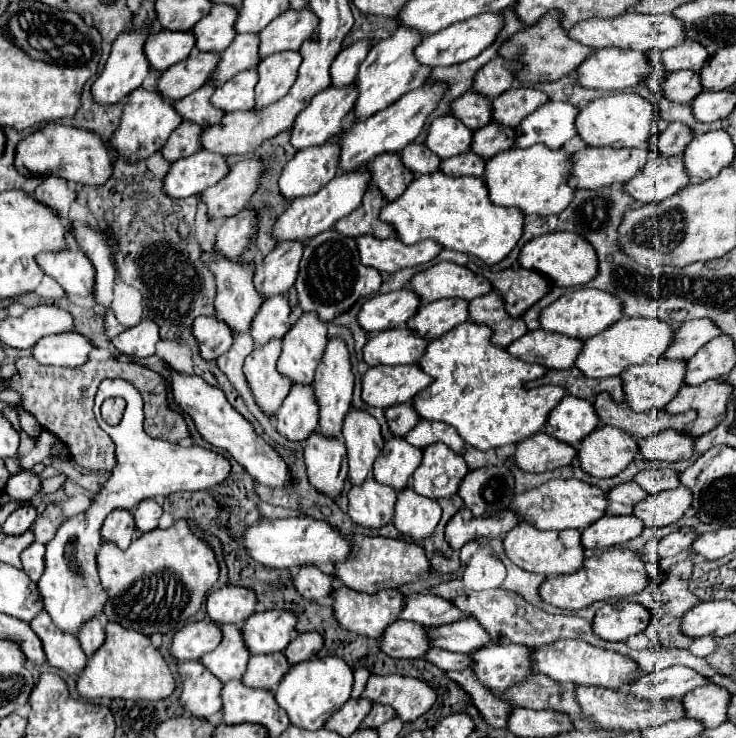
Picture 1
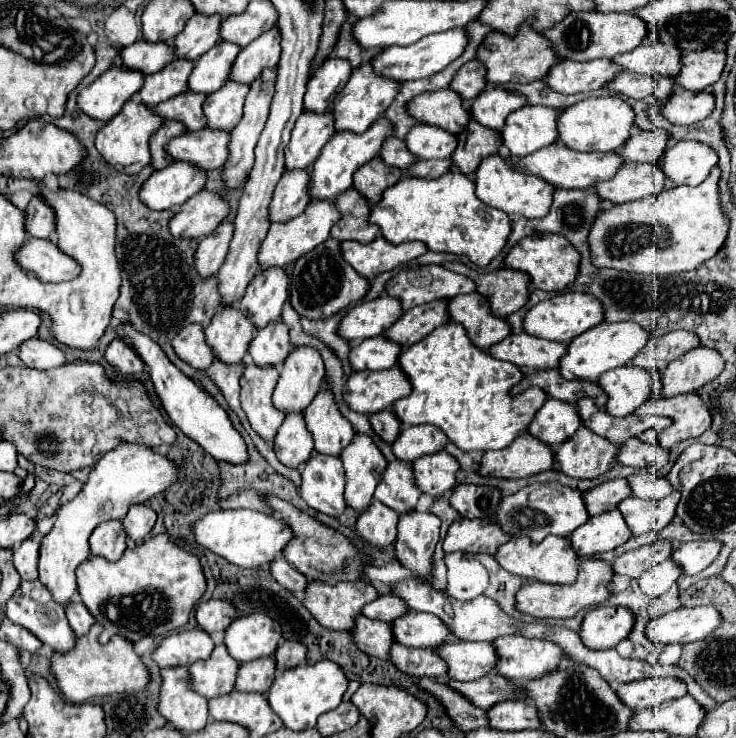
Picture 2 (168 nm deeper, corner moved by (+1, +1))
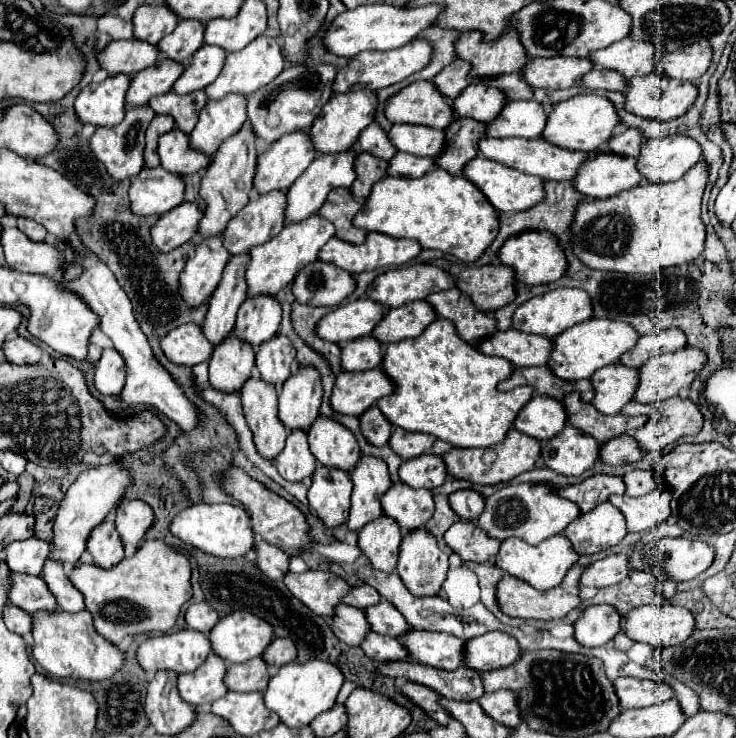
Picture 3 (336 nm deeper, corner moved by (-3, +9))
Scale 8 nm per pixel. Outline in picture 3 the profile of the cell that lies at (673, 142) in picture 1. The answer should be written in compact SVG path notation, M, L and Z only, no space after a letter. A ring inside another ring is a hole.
M625 128L621 134L615 134L609 138L609 148L619 156L637 158L637 152L643 142L645 138L641 136L641 132L637 132L635 128Z

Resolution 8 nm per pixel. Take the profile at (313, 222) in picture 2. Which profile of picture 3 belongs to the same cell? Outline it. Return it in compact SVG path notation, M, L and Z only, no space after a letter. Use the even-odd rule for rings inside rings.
M317 214L297 222L287 224L269 244L261 244L261 248L253 248L251 260L245 266L245 282L247 282L247 296L259 298L259 296L275 296L281 288L285 288L301 268L305 268L309 262L317 258L317 252L321 250L321 244L325 244L335 234L333 224L327 220L321 220Z

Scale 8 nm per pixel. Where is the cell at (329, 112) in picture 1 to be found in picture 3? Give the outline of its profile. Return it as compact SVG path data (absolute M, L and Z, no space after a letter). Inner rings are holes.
M297 132L297 136L283 136L277 144L271 144L257 156L257 168L253 186L259 194L273 190L289 190L289 186L309 168L317 152L309 148L309 136Z

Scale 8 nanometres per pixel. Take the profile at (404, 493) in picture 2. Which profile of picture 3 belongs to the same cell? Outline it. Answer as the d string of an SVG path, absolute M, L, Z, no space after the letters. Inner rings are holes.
M395 484L381 498L383 514L393 518L403 532L423 528L435 512L431 490L415 490L407 484Z

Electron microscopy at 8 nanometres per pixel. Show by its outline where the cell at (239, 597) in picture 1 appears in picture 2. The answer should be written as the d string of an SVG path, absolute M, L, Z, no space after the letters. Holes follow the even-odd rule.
M211 598L203 604L199 604L199 608L195 612L197 624L203 630L207 630L209 634L223 632L233 622L235 616L237 616L235 606L229 604L229 600L217 600L217 598Z

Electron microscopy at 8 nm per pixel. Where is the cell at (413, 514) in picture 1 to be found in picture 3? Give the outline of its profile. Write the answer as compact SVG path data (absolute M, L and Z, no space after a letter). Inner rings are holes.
M425 528L413 536L403 536L397 574L413 596L437 596L447 578L447 568L447 554Z

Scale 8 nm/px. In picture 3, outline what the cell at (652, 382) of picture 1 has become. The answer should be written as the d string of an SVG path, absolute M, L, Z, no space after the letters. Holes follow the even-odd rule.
M623 364L605 366L591 376L591 384L595 390L593 406L607 416L619 414L621 408L633 398L637 388L637 370L625 368Z

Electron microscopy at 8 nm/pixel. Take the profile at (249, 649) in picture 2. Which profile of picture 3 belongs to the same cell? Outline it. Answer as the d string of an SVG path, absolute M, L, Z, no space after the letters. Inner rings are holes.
M233 612L223 616L209 634L213 654L231 664L261 656L271 638L273 630L269 624L249 612Z

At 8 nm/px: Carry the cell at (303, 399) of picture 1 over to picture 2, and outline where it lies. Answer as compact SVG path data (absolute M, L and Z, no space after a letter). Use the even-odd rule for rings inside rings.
M289 412L277 430L273 440L277 458L287 466L301 466L313 454L313 438L305 426L305 418L299 412Z

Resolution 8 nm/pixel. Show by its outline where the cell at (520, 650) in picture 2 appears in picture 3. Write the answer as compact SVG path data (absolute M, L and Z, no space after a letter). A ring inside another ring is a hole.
M487 632L485 636L471 638L463 646L463 664L477 670L493 670L507 664L513 664L521 650L517 648L517 640L505 632Z

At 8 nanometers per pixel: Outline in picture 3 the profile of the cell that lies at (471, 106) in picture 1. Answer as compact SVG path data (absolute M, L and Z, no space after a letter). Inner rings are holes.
M413 82L385 102L385 116L391 124L423 124L443 130L453 120L453 108L433 88L433 82Z

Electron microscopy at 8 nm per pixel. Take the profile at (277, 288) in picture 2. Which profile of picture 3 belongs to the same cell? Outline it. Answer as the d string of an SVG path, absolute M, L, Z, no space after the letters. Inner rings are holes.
M245 300L233 328L233 336L253 348L271 340L281 324L281 306L273 300Z

